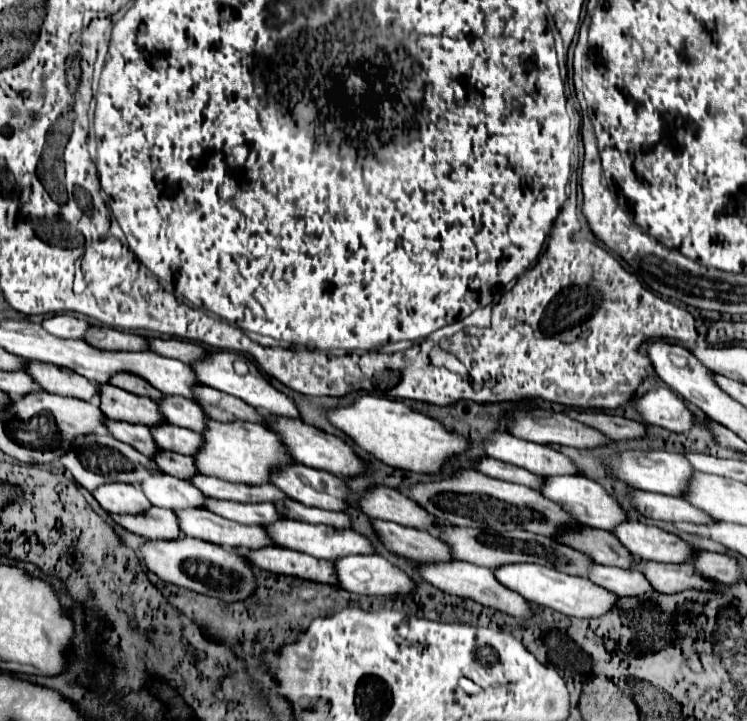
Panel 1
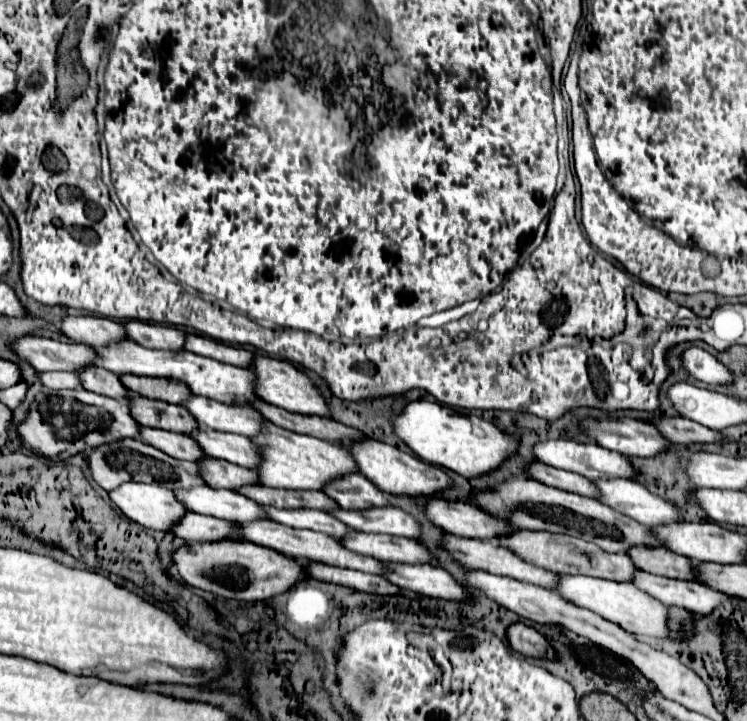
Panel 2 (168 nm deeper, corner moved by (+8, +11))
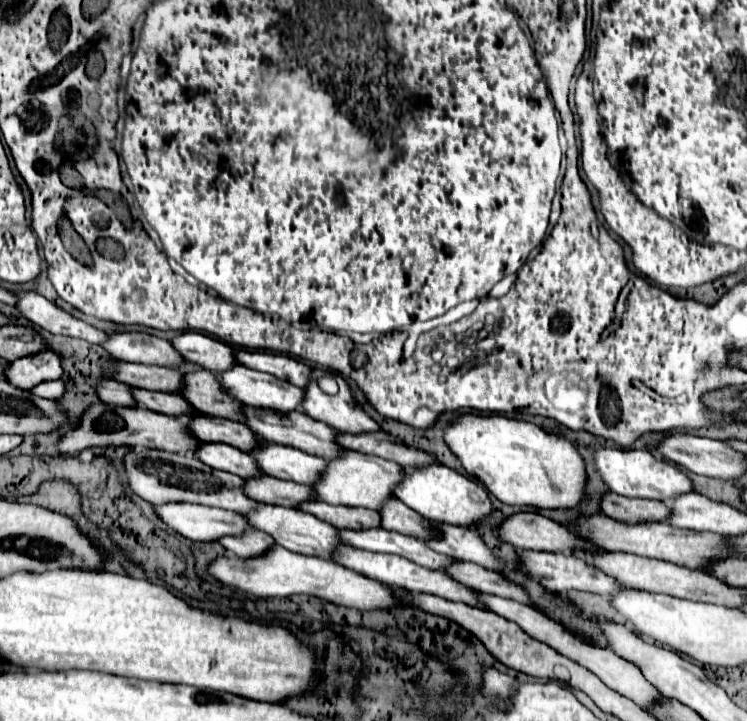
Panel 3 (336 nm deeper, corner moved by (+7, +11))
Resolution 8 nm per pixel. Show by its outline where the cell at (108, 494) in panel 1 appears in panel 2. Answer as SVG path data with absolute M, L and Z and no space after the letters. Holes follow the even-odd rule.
M126 482L110 490L108 496L126 518L152 530L166 532L166 524L174 524L174 520L186 512L186 508L170 496L170 490L160 484Z

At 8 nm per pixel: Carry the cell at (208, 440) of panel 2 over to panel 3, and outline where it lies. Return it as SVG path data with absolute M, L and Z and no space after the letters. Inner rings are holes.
M265 442L253 450L257 464L265 474L301 484L315 484L327 470L327 460L283 444Z

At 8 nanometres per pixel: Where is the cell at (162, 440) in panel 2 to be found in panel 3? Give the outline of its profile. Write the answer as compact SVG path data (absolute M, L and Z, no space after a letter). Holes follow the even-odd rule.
M203 444L201 448L197 448L195 454L203 458L205 464L209 464L211 468L227 470L241 478L263 476L263 470L259 468L253 454L235 450L235 446L229 446L229 444Z

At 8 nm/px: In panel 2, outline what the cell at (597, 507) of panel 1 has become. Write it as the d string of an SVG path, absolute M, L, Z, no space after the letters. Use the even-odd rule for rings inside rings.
M610 478L610 480L592 480L592 484L598 490L598 500L616 512L634 518L636 522L650 526L650 524L662 524L670 520L682 520L678 510L650 494L644 486L636 484L634 480L624 478Z

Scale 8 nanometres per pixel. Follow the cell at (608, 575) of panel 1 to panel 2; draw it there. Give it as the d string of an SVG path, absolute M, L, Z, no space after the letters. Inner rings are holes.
M636 570L632 574L630 584L634 584L638 590L646 592L648 596L660 600L666 606L688 608L702 616L710 614L714 606L730 600L730 596L710 592L710 588L702 588L702 584L698 584L698 582L672 580L672 578L654 576L654 574L642 572L642 570Z

